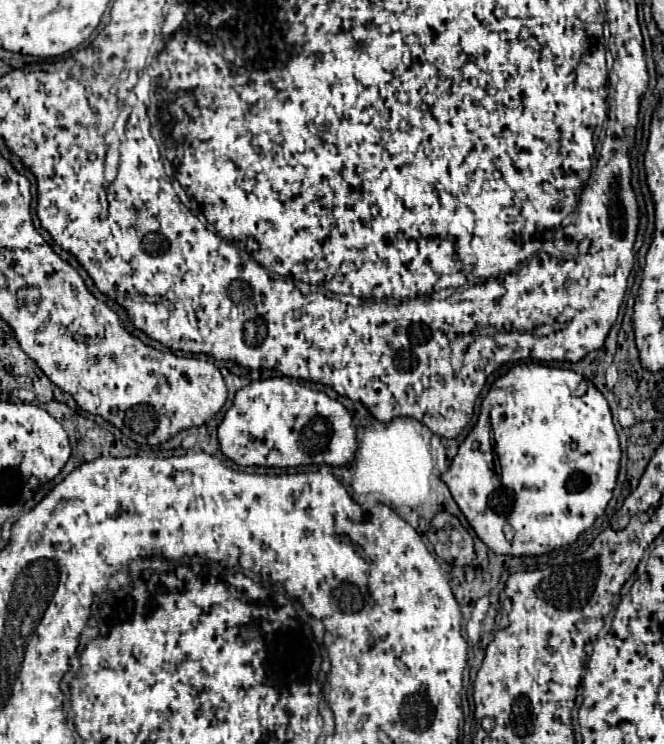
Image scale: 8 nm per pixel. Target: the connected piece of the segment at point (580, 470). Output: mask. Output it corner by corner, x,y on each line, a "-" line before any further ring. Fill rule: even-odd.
521,363
493,381
481,403
477,423
459,445
455,459
441,477
459,509
489,549
511,555
541,555
547,553
547,549
575,543
579,533
591,527
605,511
613,495
619,459
619,437
609,403
591,381
571,369
-
573,441
577,443
575,449
571,447
-
495,457
501,463
501,479
493,477
-
507,523
509,537
505,531

